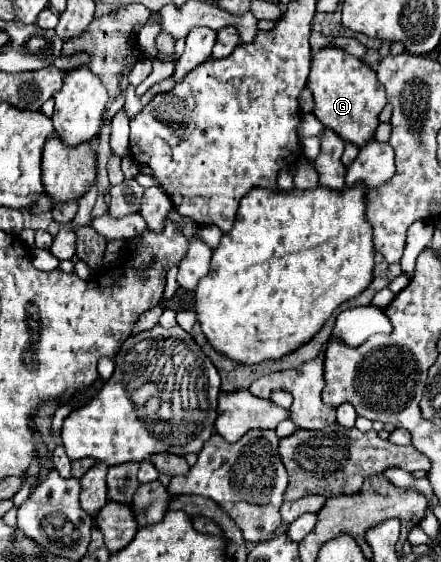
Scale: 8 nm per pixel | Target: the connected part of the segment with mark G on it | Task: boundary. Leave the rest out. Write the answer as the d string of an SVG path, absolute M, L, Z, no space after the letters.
M334 46L314 50L306 88L314 94L314 116L326 128L332 128L346 142L358 146L364 146L364 142L374 136L378 114L386 106L386 92L384 86L378 82L376 72L366 66L366 62Z

